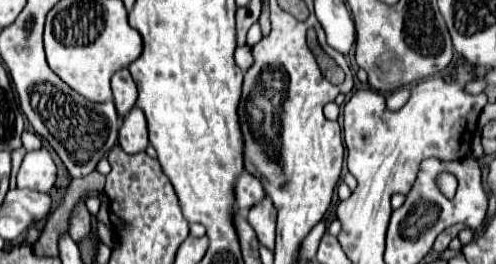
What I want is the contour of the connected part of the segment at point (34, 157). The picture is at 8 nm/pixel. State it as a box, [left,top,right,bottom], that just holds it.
[17,149,57,193]

